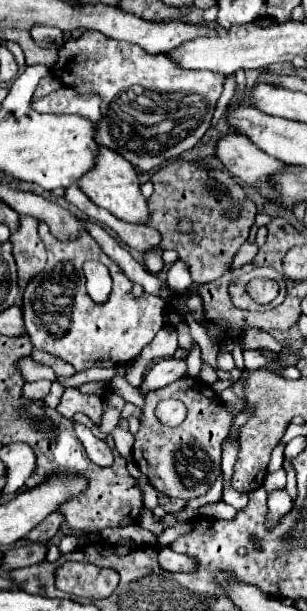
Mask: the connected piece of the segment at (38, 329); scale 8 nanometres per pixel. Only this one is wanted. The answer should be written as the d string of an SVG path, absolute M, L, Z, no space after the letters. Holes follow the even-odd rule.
M40 223L38 231L48 251L48 263L44 271L28 283L22 297L24 323L32 345L72 363L76 371L84 371L94 365L116 367L130 363L162 329L162 311L166 303L158 295L132 295L130 279L102 253L100 245L86 231L80 231L72 241L56 239L50 229L46 229L46 223ZM86 261L106 263L114 279L112 293L104 305L96 305L86 293L86 277L82 269Z

